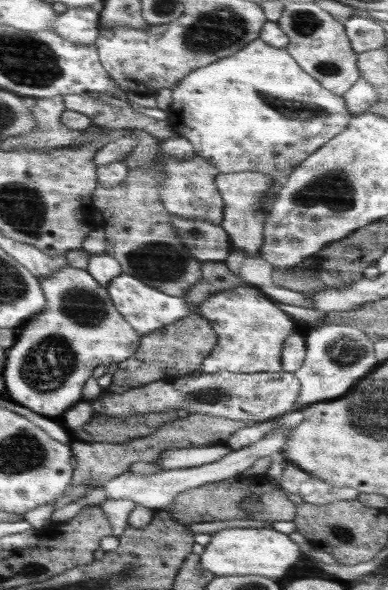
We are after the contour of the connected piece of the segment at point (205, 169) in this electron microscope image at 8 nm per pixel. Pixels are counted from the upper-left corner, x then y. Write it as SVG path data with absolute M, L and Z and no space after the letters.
M198 156L190 159L164 157L162 162L164 181L162 185L158 185L158 195L161 197L163 207L171 214L221 225L224 220L225 204L214 183L215 177L220 175L219 169Z

